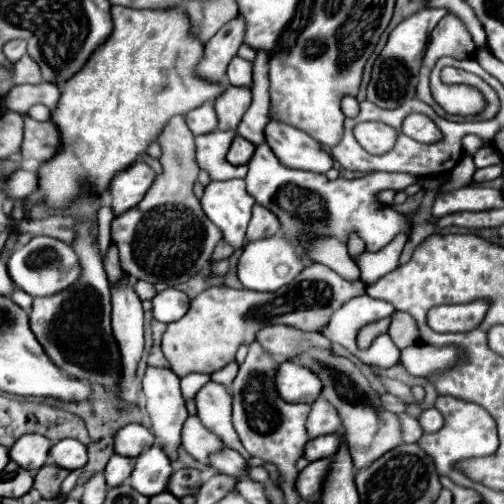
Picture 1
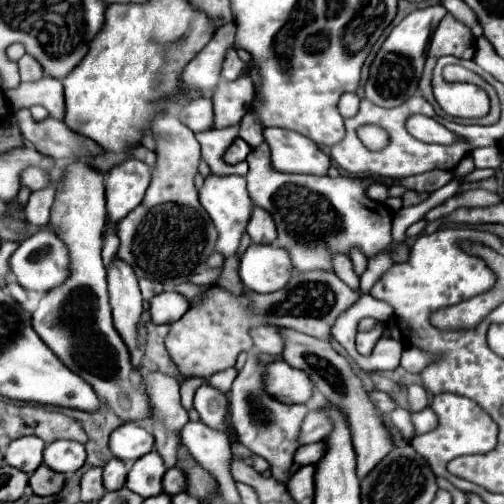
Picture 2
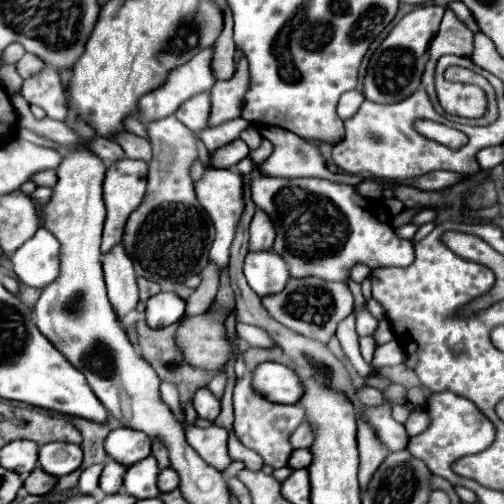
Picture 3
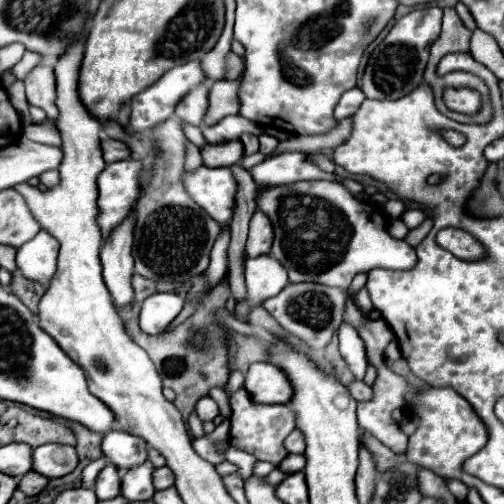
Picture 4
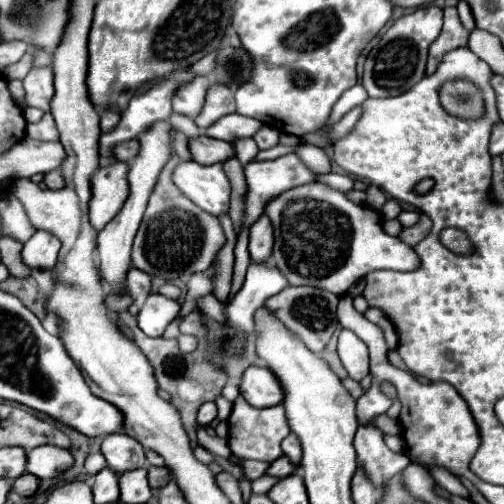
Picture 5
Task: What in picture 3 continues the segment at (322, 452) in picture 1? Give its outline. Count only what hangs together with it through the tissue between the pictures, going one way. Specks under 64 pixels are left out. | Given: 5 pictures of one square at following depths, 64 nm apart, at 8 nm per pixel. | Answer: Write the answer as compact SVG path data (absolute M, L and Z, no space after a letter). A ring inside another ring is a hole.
M302 448L302 450L294 450L294 452L292 452L288 466L294 468L294 470L298 470L298 468L308 468L310 462L312 462L312 452L310 452L310 448Z

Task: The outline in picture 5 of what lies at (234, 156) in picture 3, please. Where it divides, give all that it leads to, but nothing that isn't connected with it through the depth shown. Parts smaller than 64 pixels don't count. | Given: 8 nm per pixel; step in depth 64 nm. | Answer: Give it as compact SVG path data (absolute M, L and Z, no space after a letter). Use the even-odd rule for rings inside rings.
M200 136L200 138L190 140L190 152L192 152L196 162L206 164L206 166L208 164L222 164L222 162L236 156L232 142L212 140L208 136Z

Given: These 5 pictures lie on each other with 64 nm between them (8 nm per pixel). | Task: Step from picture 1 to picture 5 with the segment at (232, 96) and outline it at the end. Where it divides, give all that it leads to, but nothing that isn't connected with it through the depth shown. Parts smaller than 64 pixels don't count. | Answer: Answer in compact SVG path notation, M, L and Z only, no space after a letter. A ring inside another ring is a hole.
M212 84L206 96L206 104L200 112L200 116L196 116L196 124L198 128L208 128L210 124L214 124L218 118L236 112L236 102L234 102L234 90L228 88L226 84Z

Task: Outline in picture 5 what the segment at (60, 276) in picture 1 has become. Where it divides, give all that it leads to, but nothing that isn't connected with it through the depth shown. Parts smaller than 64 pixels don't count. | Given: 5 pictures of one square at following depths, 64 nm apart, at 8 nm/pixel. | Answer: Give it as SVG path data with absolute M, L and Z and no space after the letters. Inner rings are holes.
M38 230L32 240L28 240L22 248L22 262L30 270L52 272L56 266L56 256L60 250L60 242L50 232Z

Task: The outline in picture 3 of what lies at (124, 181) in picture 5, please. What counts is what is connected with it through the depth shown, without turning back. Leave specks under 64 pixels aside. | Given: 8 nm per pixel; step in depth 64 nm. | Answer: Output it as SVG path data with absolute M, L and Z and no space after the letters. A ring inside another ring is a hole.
M116 160L108 170L104 178L104 202L106 202L106 222L104 222L104 234L102 234L102 254L110 252L116 244L120 244L120 228L124 228L124 220L132 214L134 208L144 198L148 182L148 164L144 160Z

